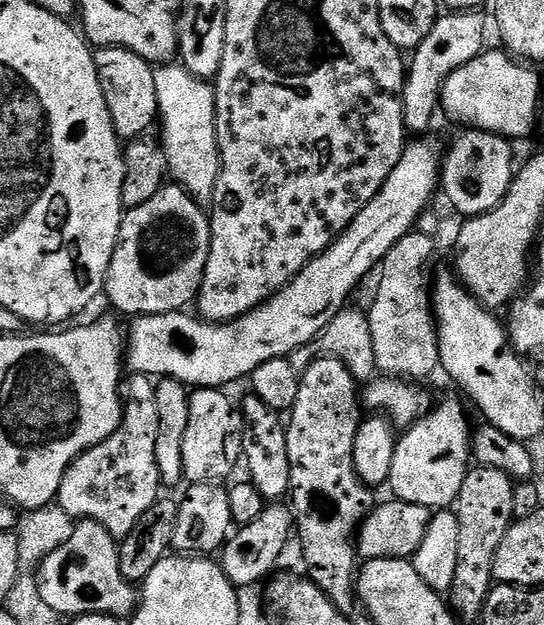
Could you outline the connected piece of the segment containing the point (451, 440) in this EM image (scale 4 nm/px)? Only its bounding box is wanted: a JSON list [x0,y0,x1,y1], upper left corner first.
[387,400,474,510]

